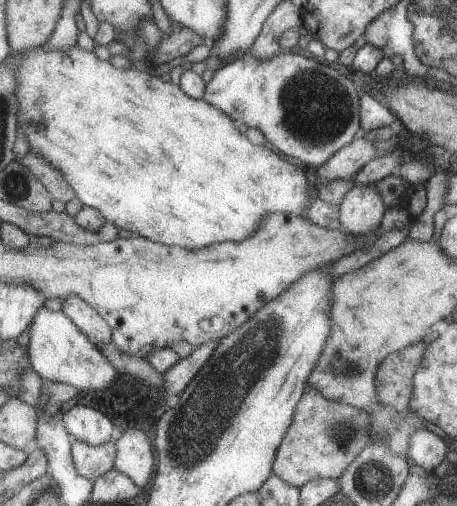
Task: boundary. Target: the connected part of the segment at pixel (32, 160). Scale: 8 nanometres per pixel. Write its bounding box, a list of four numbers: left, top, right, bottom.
[17,149,76,203]

